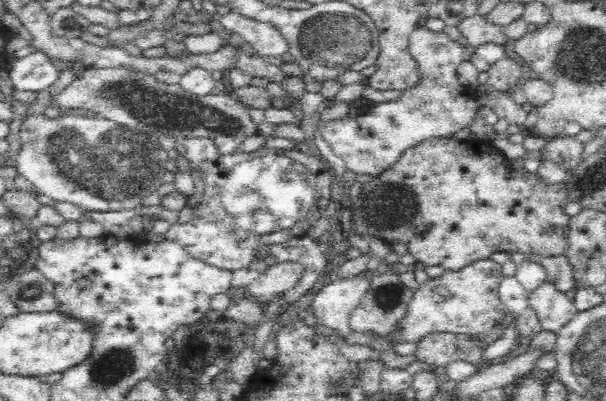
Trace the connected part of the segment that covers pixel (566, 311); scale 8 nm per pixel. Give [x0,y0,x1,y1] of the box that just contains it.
[527,280,578,333]

